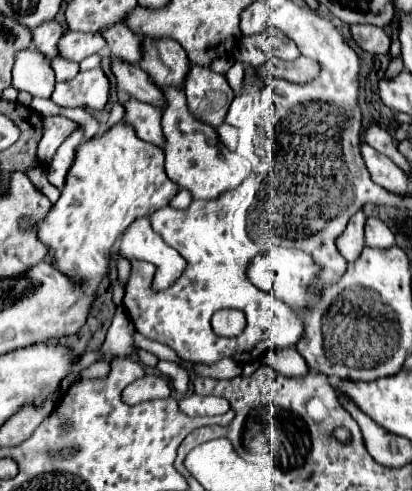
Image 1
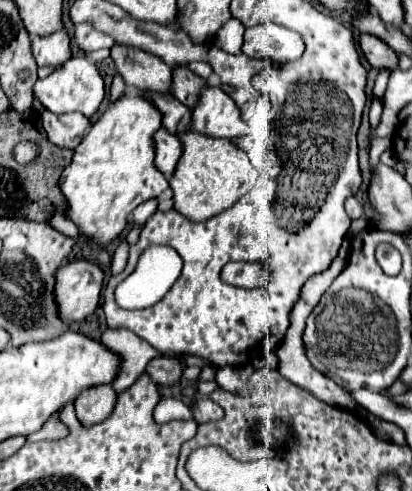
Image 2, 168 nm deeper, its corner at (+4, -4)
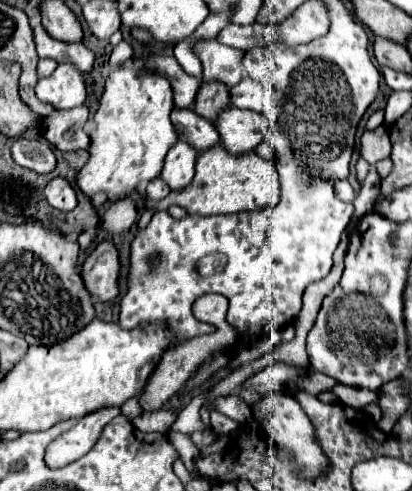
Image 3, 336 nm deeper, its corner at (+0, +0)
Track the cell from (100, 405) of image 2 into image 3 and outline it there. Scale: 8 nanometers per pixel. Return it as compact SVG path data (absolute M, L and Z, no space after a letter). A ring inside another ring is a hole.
M110 406L110 410L96 410L86 418L80 418L74 428L58 436L46 450L46 464L52 468L66 466L76 458L84 456L98 440L102 428L120 414L118 406Z

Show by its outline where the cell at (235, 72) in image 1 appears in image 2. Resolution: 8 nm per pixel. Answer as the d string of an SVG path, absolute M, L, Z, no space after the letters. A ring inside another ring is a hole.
M230 18L214 36L214 42L216 46L220 46L222 50L226 52L240 52L240 46L242 46L242 34L244 34L244 26L236 20L236 18Z

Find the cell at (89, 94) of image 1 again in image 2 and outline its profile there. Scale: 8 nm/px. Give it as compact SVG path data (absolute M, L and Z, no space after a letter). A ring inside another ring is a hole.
M70 58L60 68L56 68L50 76L44 80L36 80L34 84L34 96L42 102L42 106L54 114L66 114L66 112L82 112L84 116L92 116L102 98L104 98L104 82L98 74L96 66L86 58Z

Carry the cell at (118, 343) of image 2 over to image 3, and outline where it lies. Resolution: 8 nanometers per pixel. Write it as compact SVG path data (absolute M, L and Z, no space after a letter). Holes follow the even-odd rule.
M133 397L127 400L121 406L121 414L126 416L129 420L133 420L143 412L142 407L139 404L138 398Z

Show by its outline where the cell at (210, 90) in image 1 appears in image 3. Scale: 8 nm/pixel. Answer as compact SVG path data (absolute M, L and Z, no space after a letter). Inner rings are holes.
M228 104L226 110L218 114L214 126L222 138L224 148L232 154L254 152L268 130L268 122L262 114L240 110L232 104Z

